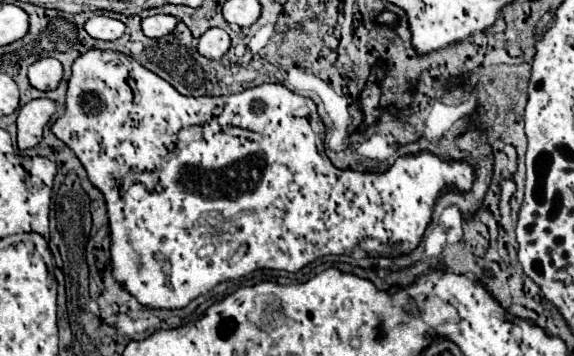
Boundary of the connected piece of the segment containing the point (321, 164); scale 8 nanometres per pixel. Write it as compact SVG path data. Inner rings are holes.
M90 49L84 55L80 55L74 65L72 65L72 77L68 81L68 95L66 95L66 113L62 117L56 119L56 123L52 125L52 133L62 139L72 151L74 155L82 161L84 169L88 171L88 179L104 193L106 199L107 212L109 216L110 235L112 235L112 245L110 245L110 253L112 253L112 267L114 267L114 279L124 283L126 291L132 293L142 305L148 305L152 309L182 309L186 307L194 297L210 291L216 287L216 283L222 283L226 279L238 279L244 277L256 269L284 269L284 271L298 271L304 265L312 263L316 257L324 257L324 255L342 255L342 253L352 253L354 249L364 249L368 255L402 255L402 253L410 253L422 239L424 229L430 223L430 215L434 209L434 201L436 197L440 197L440 191L444 189L444 185L454 183L460 191L470 189L472 181L474 181L474 167L466 165L462 161L452 161L452 163L444 163L440 161L436 155L432 153L418 153L414 157L400 157L396 159L396 163L386 171L386 173L378 173L378 175L370 175L370 173L356 173L356 171L342 171L336 169L330 159L324 155L324 145L322 145L322 127L314 129L310 125L310 121L306 117L298 117L298 109L300 107L308 107L312 117L318 121L316 117L316 105L312 99L308 97L300 97L292 91L286 91L284 85L278 83L264 83L260 87L254 89L246 89L242 93L233 94L230 96L200 96L186 97L180 95L168 81L164 81L162 77L158 77L156 73L148 71L146 67L142 67L136 59L132 59L130 55L124 55L120 51L100 51L100 49ZM136 93L140 93L140 103L136 103ZM192 125L202 125L202 139L200 141L192 141L190 145L186 145L182 151L178 151L178 155L174 155L164 167L162 167L162 157L166 155L166 151L172 147L172 143L176 141L176 133L180 129L192 127ZM230 127L240 127L248 133L244 133L242 137L234 137L228 135L226 131ZM160 169L156 183L152 185L152 189L148 189L144 183L136 181L132 183L130 189L120 189L122 187L122 177L128 171L154 171ZM208 245L214 245L214 252L208 252Z

